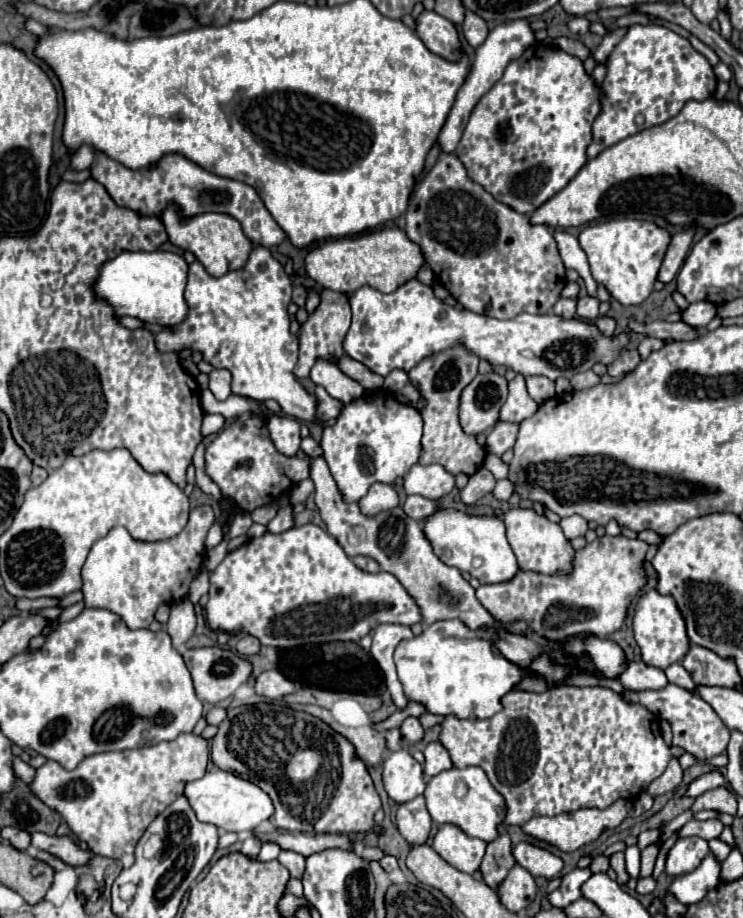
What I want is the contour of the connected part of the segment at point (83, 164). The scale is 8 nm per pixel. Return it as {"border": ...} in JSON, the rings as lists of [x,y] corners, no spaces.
{"border":[[[83,145],[83,147],[79,147],[77,153],[73,153],[73,157],[71,157],[71,165],[73,165],[73,169],[79,169],[79,171],[81,171],[81,169],[91,167],[93,159],[95,159],[93,149],[91,149],[89,145]]]}

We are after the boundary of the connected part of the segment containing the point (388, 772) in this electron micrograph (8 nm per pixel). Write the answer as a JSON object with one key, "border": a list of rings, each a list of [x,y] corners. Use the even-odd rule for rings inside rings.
{"border":[[[405,749],[389,753],[383,759],[383,785],[393,801],[411,801],[425,791],[423,767]]]}

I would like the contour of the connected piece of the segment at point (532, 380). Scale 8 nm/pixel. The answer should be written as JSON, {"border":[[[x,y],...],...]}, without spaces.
{"border":[[[527,377],[527,391],[529,395],[541,405],[543,401],[551,399],[555,395],[555,383],[547,377]]]}

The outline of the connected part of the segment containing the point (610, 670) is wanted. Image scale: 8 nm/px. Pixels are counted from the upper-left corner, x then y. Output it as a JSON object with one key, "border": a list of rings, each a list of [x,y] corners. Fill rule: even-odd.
{"border":[[[587,637],[585,641],[571,641],[561,647],[581,649],[581,653],[589,653],[589,669],[597,669],[603,677],[609,677],[609,679],[617,677],[617,673],[621,673],[621,665],[625,665],[627,661],[623,649],[609,639]]]}

